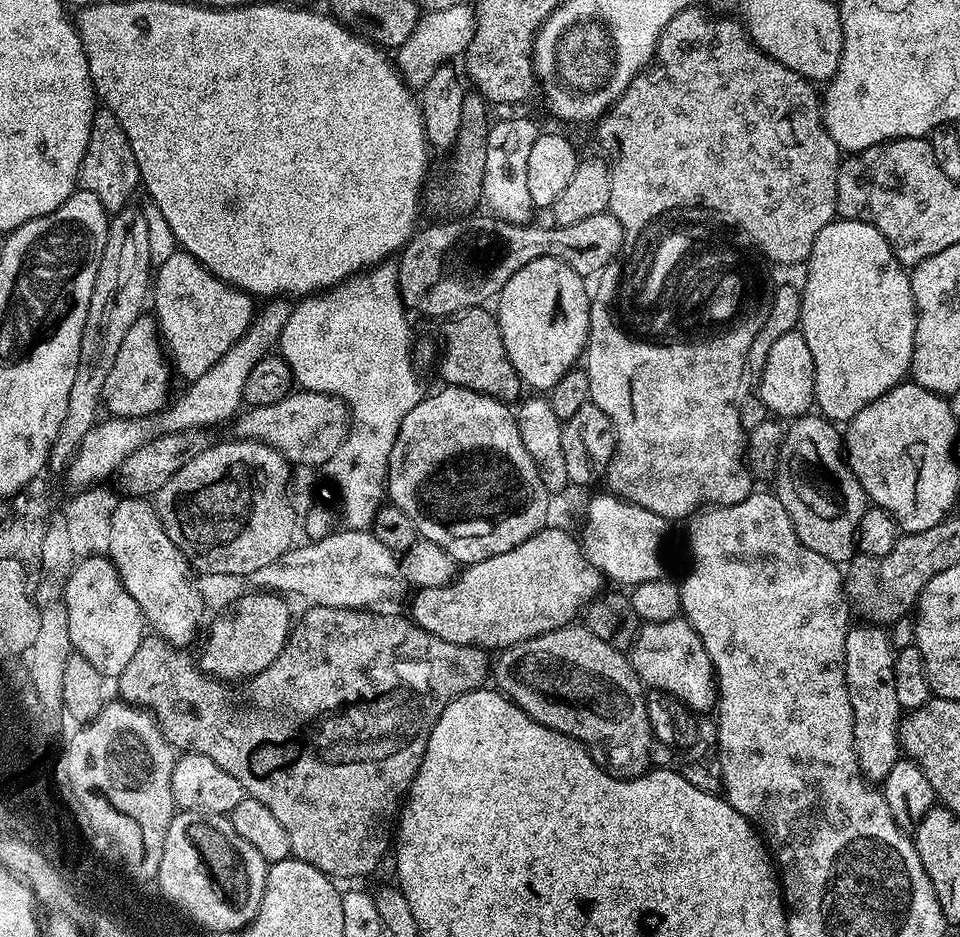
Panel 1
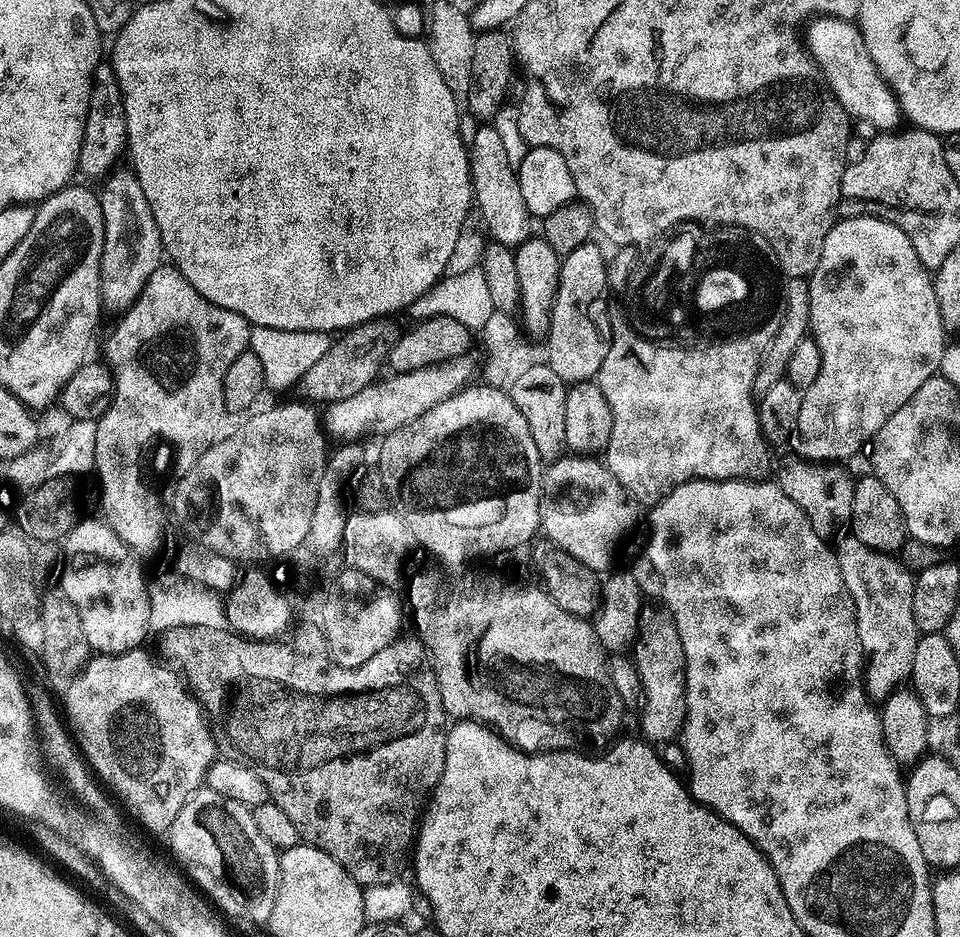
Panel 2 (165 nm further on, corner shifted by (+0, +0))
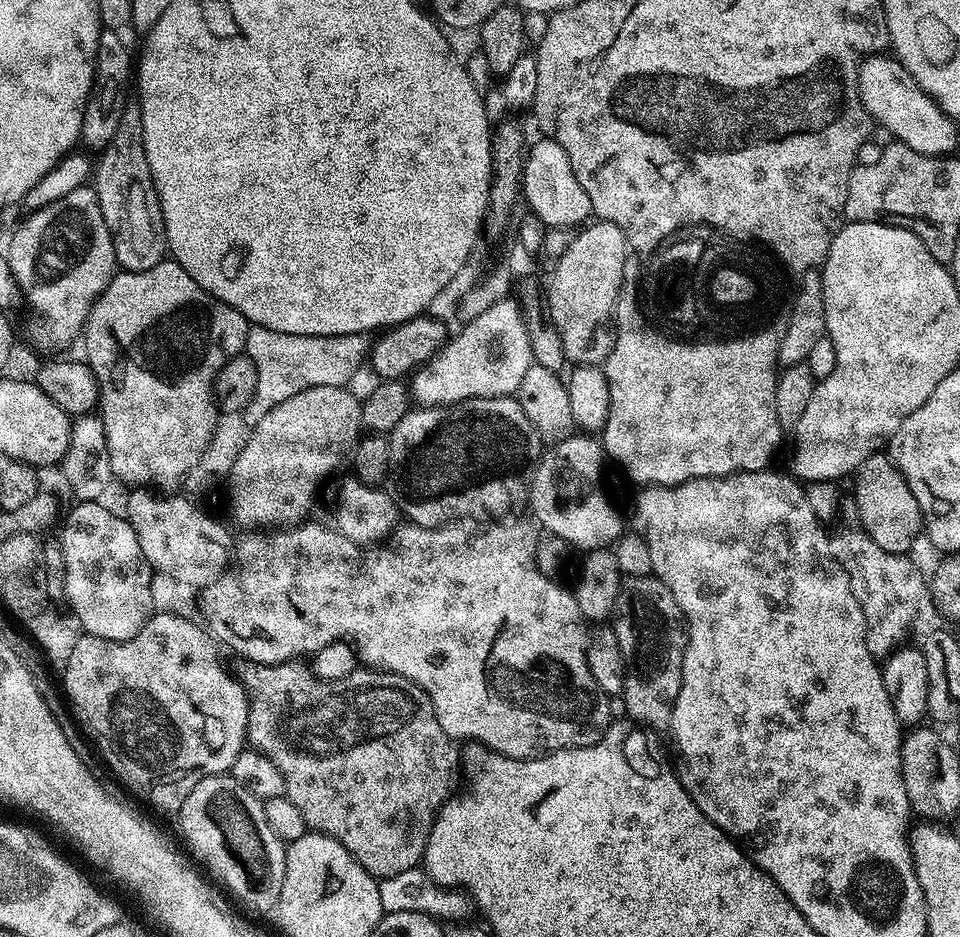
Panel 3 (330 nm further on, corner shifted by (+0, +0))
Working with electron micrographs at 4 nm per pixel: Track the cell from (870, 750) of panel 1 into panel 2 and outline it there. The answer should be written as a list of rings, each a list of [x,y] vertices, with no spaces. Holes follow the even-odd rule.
[[[845,535],[845,540],[834,544],[834,551],[840,560],[842,578],[846,582],[846,590],[854,598],[854,610],[856,611],[856,625],[858,626],[858,638],[862,642],[864,651],[864,689],[868,692],[869,700],[883,702],[897,691],[911,677],[914,666],[914,650],[918,646],[922,633],[916,629],[914,622],[914,586],[916,585],[913,573],[901,563],[895,555],[878,550],[870,550],[854,535]]]

